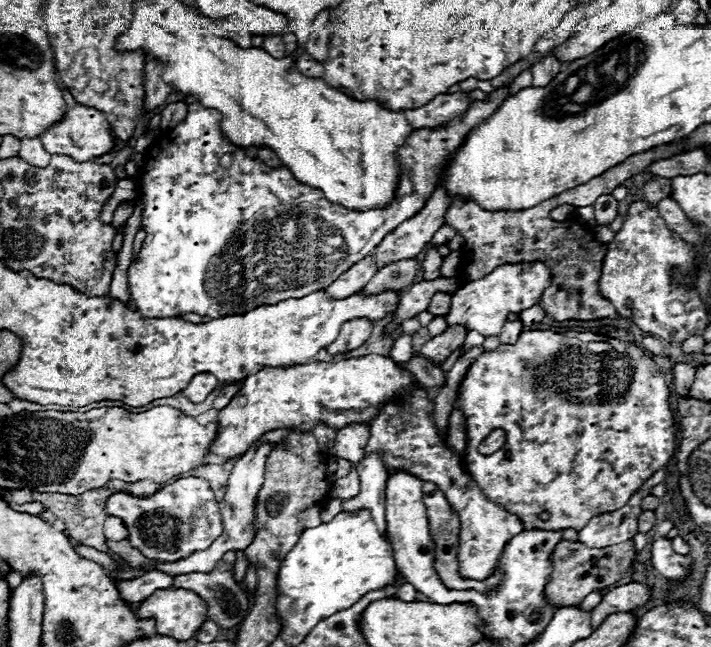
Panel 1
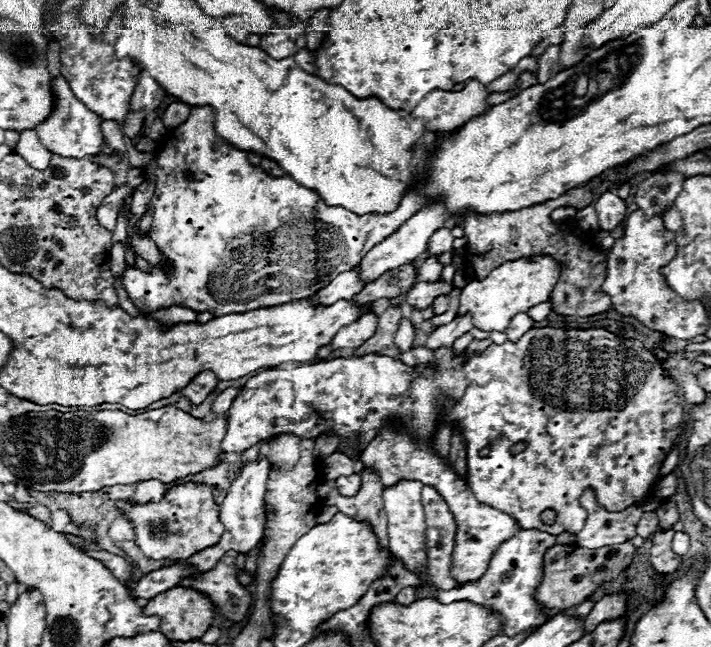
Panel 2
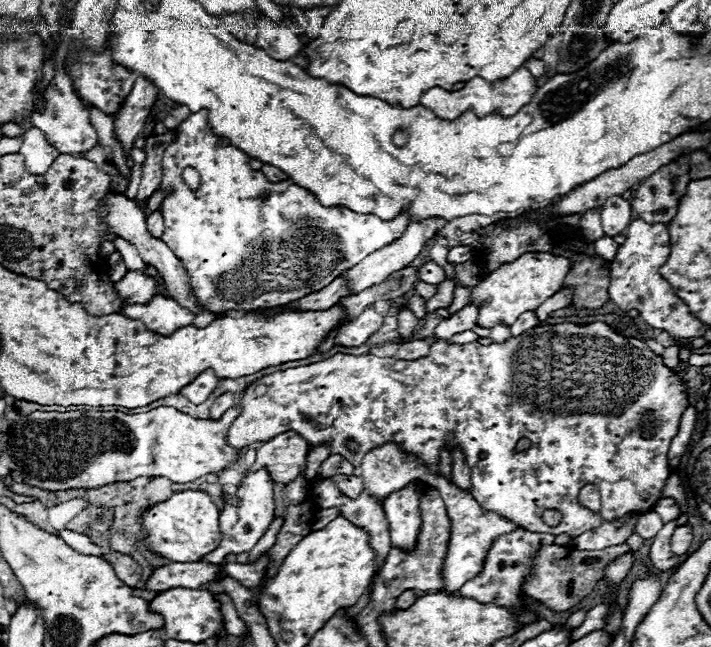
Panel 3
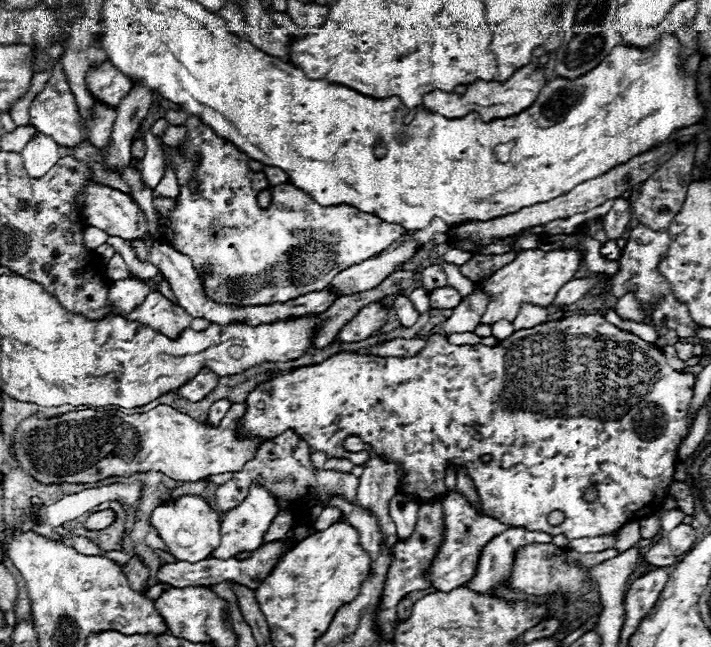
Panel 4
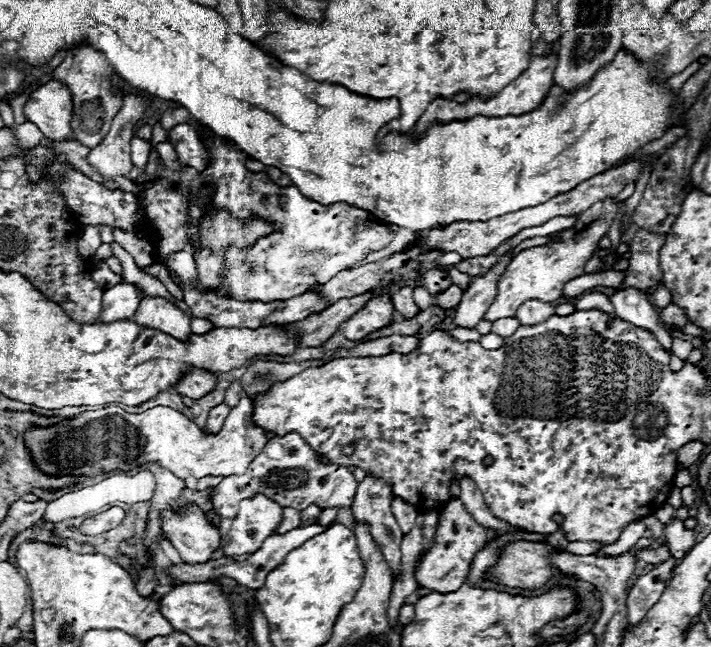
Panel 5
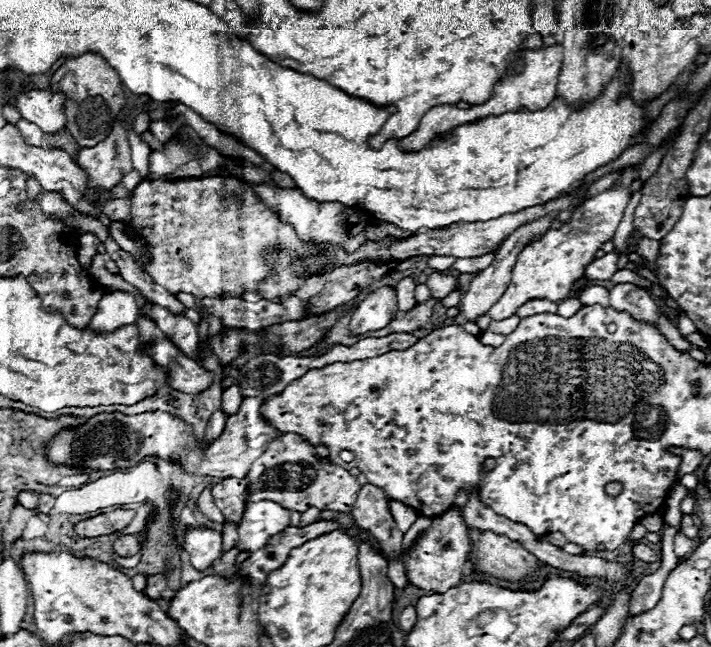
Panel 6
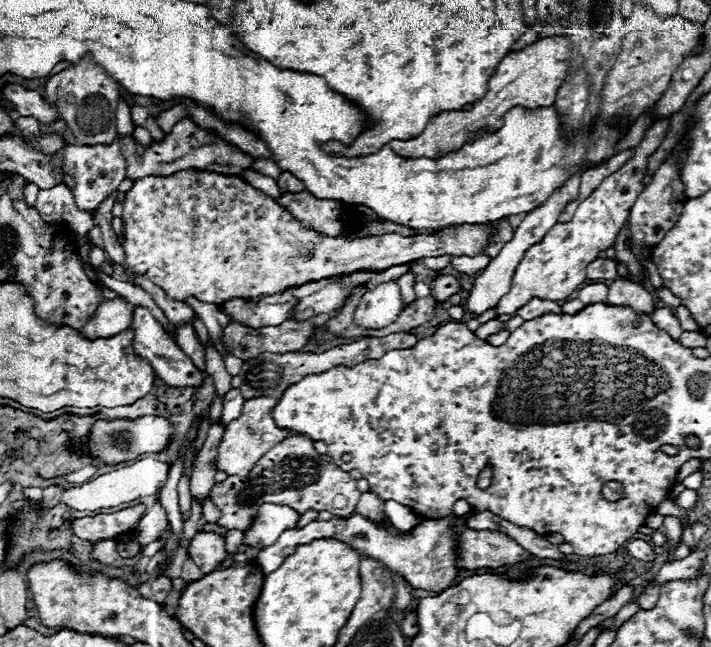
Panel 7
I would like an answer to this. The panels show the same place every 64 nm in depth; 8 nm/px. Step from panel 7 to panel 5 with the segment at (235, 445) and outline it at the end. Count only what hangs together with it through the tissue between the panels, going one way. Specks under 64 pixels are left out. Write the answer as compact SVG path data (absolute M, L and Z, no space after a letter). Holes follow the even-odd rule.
M244 396L236 408L230 410L222 430L212 436L200 432L184 414L156 406L142 414L128 414L120 408L102 408L82 412L72 420L64 420L50 428L34 428L24 434L26 446L34 462L52 476L98 476L112 470L134 470L148 462L158 462L162 468L174 472L178 478L204 478L204 476L232 476L244 474L250 462L260 454L272 438L266 430L252 424L254 404Z

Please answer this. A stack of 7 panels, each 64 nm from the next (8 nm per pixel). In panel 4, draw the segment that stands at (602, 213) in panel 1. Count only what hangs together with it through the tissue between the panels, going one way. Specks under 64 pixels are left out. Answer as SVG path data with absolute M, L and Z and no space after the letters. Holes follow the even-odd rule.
M616 198L612 210L604 218L604 232L608 234L608 238L618 240L618 238L622 238L630 220L632 220L632 204L628 200Z

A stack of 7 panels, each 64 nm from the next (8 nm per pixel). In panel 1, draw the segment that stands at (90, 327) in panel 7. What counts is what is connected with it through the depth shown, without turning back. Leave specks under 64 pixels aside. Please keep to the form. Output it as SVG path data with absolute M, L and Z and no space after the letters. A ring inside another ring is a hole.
M500 88L490 92L490 98L486 102L474 102L474 106L468 110L468 114L462 120L454 120L448 128L438 128L438 130L430 130L430 128L418 128L412 132L412 136L406 140L406 144L398 150L398 156L402 160L402 176L398 182L398 190L396 190L396 198L392 202L390 208L384 210L366 210L366 212L356 212L350 208L344 208L340 204L332 204L324 198L324 194L316 188L310 186L298 186L296 178L292 178L292 172L284 166L280 168L268 168L266 164L262 164L260 160L248 158L244 148L234 146L226 136L222 136L220 132L220 120L222 114L218 110L212 108L204 108L202 104L190 104L188 106L188 114L186 120L180 122L176 128L168 130L168 144L154 144L148 154L146 154L146 164L140 170L140 176L136 178L136 186L138 186L138 196L144 202L142 208L142 226L146 226L146 240L142 250L138 252L138 262L134 262L128 270L128 290L132 296L132 302L136 306L136 310L146 316L146 318L172 318L178 316L182 312L194 312L198 316L210 316L210 318L222 318L228 314L244 314L248 310L254 310L256 306L268 304L268 302L282 302L284 298L304 298L304 294L312 294L312 290L324 290L326 286L330 286L340 274L344 274L344 270L348 270L348 266L354 266L356 262L360 262L360 258L368 256L372 252L372 248L376 248L392 230L396 230L396 226L400 226L404 220L412 218L418 210L424 208L426 200L430 198L430 194L436 188L438 176L444 170L446 162L450 160L450 156L460 148L460 144L464 142L466 134L480 122L486 120L488 116L492 116L498 106L508 98L508 88ZM230 156L230 164L222 164L222 158Z

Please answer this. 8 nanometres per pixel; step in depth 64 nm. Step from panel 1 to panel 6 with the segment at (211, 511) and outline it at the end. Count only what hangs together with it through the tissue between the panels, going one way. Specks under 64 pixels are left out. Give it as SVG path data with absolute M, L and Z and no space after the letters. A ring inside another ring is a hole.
M194 528L186 530L182 548L190 554L190 562L200 572L208 570L218 558L222 558L222 534L210 528Z

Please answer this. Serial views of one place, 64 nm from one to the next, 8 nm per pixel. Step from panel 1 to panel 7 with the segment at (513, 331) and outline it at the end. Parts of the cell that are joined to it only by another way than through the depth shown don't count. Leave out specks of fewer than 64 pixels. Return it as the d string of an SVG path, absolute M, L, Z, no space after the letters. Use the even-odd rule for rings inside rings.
M534 298L532 302L528 302L528 304L522 306L520 310L516 310L516 314L512 314L512 316L520 316L520 318L528 320L528 318L544 316L544 314L548 314L548 312L560 314L560 304L558 304L558 302L552 302L552 300L538 300L538 298Z

